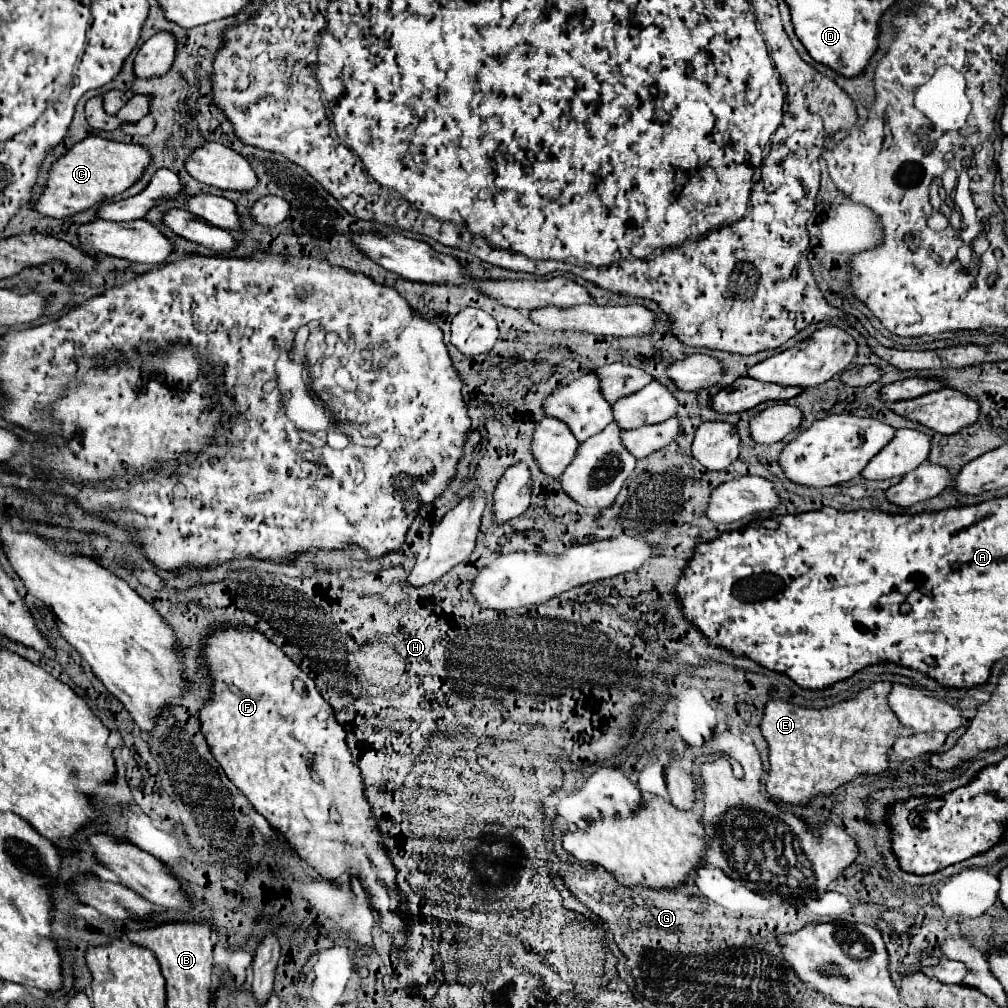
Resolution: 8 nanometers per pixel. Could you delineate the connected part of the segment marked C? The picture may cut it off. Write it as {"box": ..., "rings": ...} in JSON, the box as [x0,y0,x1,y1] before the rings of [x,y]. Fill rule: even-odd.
{"box":[34,136,152,218],"rings":[[[88,136],[82,142],[74,144],[50,170],[48,186],[42,198],[34,204],[42,216],[50,218],[70,218],[78,212],[84,212],[92,206],[102,204],[106,198],[112,198],[136,184],[146,168],[152,164],[150,150],[140,144],[126,144],[104,140],[100,136]]]}

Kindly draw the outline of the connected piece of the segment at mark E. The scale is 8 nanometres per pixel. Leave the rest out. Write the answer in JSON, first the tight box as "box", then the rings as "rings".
{"box":[762,682,912,804],"rings":[[[874,682],[860,690],[854,698],[828,708],[806,708],[788,700],[768,700],[762,716],[762,736],[768,742],[770,772],[766,772],[766,792],[788,804],[806,804],[816,794],[830,794],[838,786],[854,780],[858,774],[880,774],[888,766],[888,748],[894,744],[894,736],[912,734],[912,728],[902,726],[894,710],[888,706],[890,682]]]}

